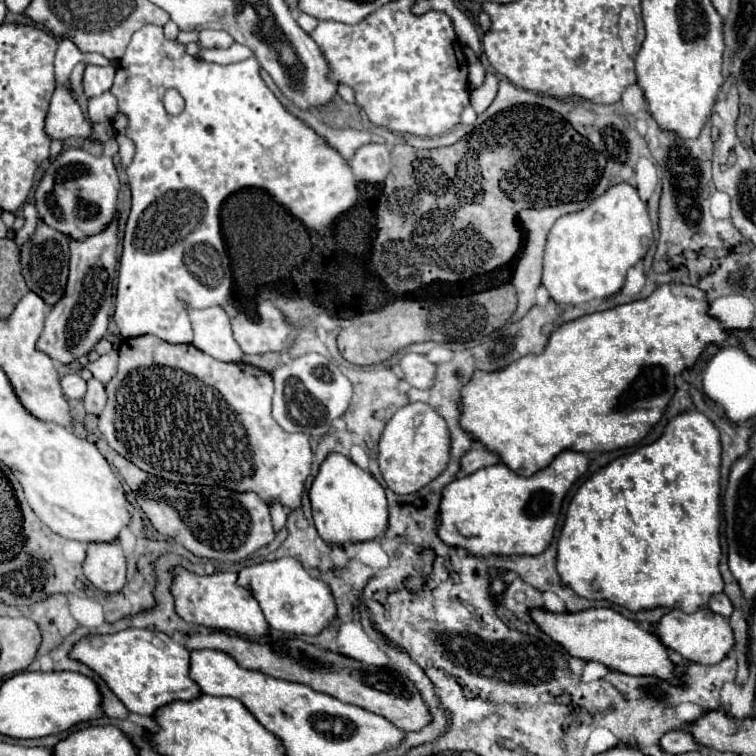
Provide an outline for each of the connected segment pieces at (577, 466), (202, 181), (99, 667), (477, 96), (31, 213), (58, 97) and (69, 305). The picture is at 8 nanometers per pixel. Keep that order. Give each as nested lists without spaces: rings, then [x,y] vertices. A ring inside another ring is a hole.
[[[565,450],[547,468],[529,478],[517,476],[505,464],[487,466],[469,476],[461,476],[443,492],[439,538],[445,544],[465,548],[475,556],[541,554],[553,540],[553,530],[567,490],[587,472],[587,468],[589,458],[583,452]]]
[[[145,24],[143,28],[139,28],[131,36],[131,42],[129,42],[129,46],[125,50],[125,56],[119,60],[119,66],[117,66],[117,72],[115,72],[115,80],[113,80],[113,86],[111,86],[111,94],[119,100],[119,112],[123,112],[127,116],[127,120],[129,120],[127,128],[125,128],[125,134],[137,146],[137,152],[135,152],[135,158],[131,162],[131,168],[127,168],[129,186],[131,186],[131,192],[133,192],[133,206],[131,206],[131,214],[129,214],[127,228],[125,228],[123,256],[119,260],[117,302],[115,302],[115,314],[113,314],[113,320],[119,326],[121,336],[135,338],[135,336],[143,336],[143,334],[153,334],[153,336],[157,336],[157,338],[161,338],[161,340],[165,340],[169,344],[181,344],[181,342],[189,344],[193,338],[191,338],[191,332],[187,332],[187,308],[185,306],[189,306],[189,308],[209,308],[209,306],[225,306],[227,304],[227,298],[231,294],[233,274],[231,274],[227,256],[225,256],[225,270],[223,270],[223,252],[227,252],[227,250],[225,250],[225,242],[223,242],[223,236],[221,236],[219,210],[221,210],[223,200],[229,194],[237,192],[241,188],[261,188],[261,190],[267,190],[277,200],[277,204],[285,206],[297,220],[301,220],[309,230],[313,230],[313,232],[317,232],[321,236],[331,232],[333,222],[341,214],[345,214],[347,210],[351,210],[353,206],[359,204],[359,184],[357,184],[351,168],[347,166],[347,162],[339,156],[337,150],[333,150],[329,144],[325,144],[323,138],[319,138],[305,122],[301,122],[299,118],[295,118],[293,114],[289,114],[281,106],[281,102],[275,98],[275,94],[265,86],[259,70],[261,70],[261,66],[259,66],[259,62],[255,58],[247,58],[243,62],[227,64],[227,66],[213,64],[213,62],[201,62],[201,60],[197,60],[197,58],[193,58],[193,56],[189,56],[185,52],[185,44],[179,44],[177,40],[167,40],[165,34],[163,34],[163,26]],[[169,88],[179,90],[179,94],[185,100],[185,110],[181,114],[177,114],[177,116],[169,116],[165,112],[165,108],[163,108],[163,94]]]
[[[127,628],[109,636],[87,636],[73,648],[73,658],[93,668],[119,696],[129,712],[155,716],[155,710],[175,700],[195,700],[201,688],[189,676],[189,650],[175,644],[163,632]]]
[[[487,74],[485,84],[481,88],[477,88],[477,92],[471,92],[471,106],[473,106],[473,110],[477,114],[485,112],[491,106],[491,102],[497,96],[497,88],[499,88],[497,76],[495,74]]]
[[[27,202],[23,206],[23,218],[25,218],[25,226],[15,234],[15,242],[21,246],[25,240],[29,240],[29,236],[35,232],[37,224],[41,222],[39,220],[39,212],[37,212],[37,206],[33,202]]]
[[[57,88],[53,92],[45,118],[45,134],[51,140],[67,140],[73,136],[91,138],[91,124],[85,120],[69,88]]]
[[[111,224],[105,232],[89,236],[89,240],[71,240],[71,264],[65,294],[51,308],[45,320],[45,328],[37,340],[37,348],[59,364],[71,364],[81,356],[87,356],[95,344],[107,334],[109,314],[113,304],[113,282],[115,282],[115,248],[117,248],[117,226]]]

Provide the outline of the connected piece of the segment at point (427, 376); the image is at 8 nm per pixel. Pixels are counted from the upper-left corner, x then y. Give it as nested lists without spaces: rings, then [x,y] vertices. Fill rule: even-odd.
[[[405,354],[401,358],[401,364],[399,368],[405,372],[405,380],[415,386],[415,388],[421,388],[421,390],[427,390],[433,386],[435,382],[435,364],[429,362],[425,356],[421,354]]]

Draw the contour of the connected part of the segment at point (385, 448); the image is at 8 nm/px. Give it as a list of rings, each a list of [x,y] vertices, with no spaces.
[[[409,402],[399,408],[379,440],[379,466],[383,480],[395,494],[413,494],[435,480],[449,462],[451,432],[447,422],[425,402]]]

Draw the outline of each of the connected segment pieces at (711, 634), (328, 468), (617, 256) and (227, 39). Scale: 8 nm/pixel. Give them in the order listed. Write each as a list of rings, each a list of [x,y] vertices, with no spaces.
[[[701,608],[701,610],[693,612],[693,614],[685,614],[683,610],[671,610],[657,624],[657,634],[661,636],[661,642],[665,646],[679,652],[683,658],[699,662],[699,664],[717,664],[735,646],[733,630],[731,630],[727,618],[711,612],[709,608]]]
[[[341,454],[329,456],[319,468],[313,480],[311,492],[313,520],[319,536],[329,546],[343,546],[345,542],[369,542],[377,540],[387,530],[387,498],[381,484],[361,470],[355,462]]]
[[[617,184],[587,208],[563,216],[549,232],[543,264],[543,286],[557,304],[575,306],[595,298],[607,298],[623,288],[627,270],[649,250],[653,226],[647,206],[631,184]]]
[[[201,30],[199,42],[201,48],[229,48],[235,40],[225,30]]]

